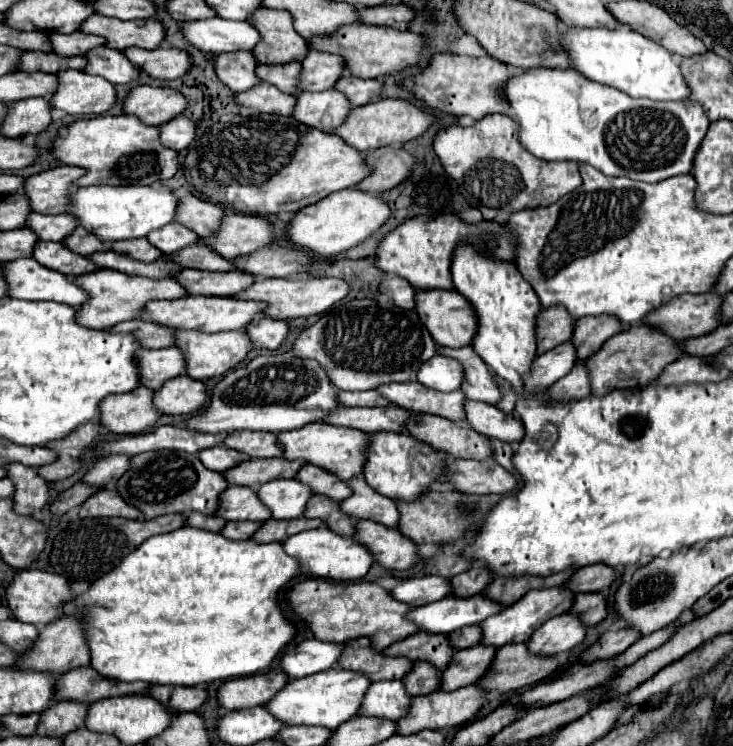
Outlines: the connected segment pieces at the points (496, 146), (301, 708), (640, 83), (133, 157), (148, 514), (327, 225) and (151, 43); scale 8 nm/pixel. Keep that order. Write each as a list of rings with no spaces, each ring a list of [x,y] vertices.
[[[499,113],[483,117],[473,127],[443,127],[433,147],[445,171],[459,183],[467,203],[477,207],[485,219],[509,217],[529,207],[547,207],[583,183],[577,163],[555,163],[529,155],[517,141],[517,121]]]
[[[333,667],[329,671],[321,671],[305,679],[289,681],[287,687],[269,701],[267,709],[287,725],[321,725],[321,727],[337,729],[345,721],[359,715],[365,691],[369,687],[371,687],[371,679],[367,675],[361,675],[359,671]]]
[[[623,25],[615,31],[611,29],[569,29],[563,39],[563,47],[573,57],[573,65],[579,73],[591,81],[615,87],[631,97],[647,97],[655,101],[675,101],[687,99],[691,95],[685,77],[681,75],[681,57],[673,55],[669,49],[661,47],[631,27]]]
[[[99,115],[93,119],[79,119],[73,125],[69,125],[67,135],[65,137],[59,135],[55,139],[53,153],[63,165],[77,165],[87,169],[87,175],[75,181],[77,187],[81,185],[151,185],[155,181],[171,179],[179,171],[179,153],[159,143],[157,135],[159,135],[159,127],[141,123],[141,119],[137,119],[135,115],[119,115],[119,117]]]
[[[151,451],[139,453],[133,457],[131,469],[119,479],[117,491],[119,495],[133,507],[137,507],[145,519],[155,519],[159,515],[169,513],[189,513],[201,511],[205,515],[217,513],[221,505],[221,493],[229,487],[225,475],[217,471],[209,471],[203,467],[197,455],[183,451]]]
[[[341,189],[327,195],[319,203],[303,207],[291,221],[287,237],[297,247],[307,249],[311,253],[337,255],[351,247],[357,247],[367,237],[371,237],[379,227],[385,225],[389,215],[391,215],[391,209],[381,199],[381,195],[373,195],[361,189]]]
[[[93,15],[81,25],[83,33],[93,33],[107,39],[107,47],[127,49],[127,47],[143,47],[157,49],[165,39],[165,27],[155,21],[119,21],[115,17]]]

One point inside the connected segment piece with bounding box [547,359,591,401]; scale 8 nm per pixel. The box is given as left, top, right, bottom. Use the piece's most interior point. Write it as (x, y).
(576, 385)

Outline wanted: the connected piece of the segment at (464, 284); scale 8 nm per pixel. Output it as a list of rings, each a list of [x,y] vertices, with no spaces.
[[[461,243],[455,249],[451,275],[455,291],[465,295],[477,311],[479,331],[473,341],[477,355],[491,367],[495,375],[505,379],[513,391],[521,391],[521,381],[529,375],[533,361],[537,359],[537,333],[535,323],[541,313],[541,301],[533,287],[521,277],[515,265],[485,259],[471,245]]]

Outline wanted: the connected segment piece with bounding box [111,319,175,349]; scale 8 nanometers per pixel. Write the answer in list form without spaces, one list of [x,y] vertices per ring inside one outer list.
[[[145,319],[123,321],[117,327],[113,327],[111,331],[129,331],[147,349],[165,349],[165,347],[173,347],[175,345],[175,329],[159,325],[159,323],[153,323],[153,321],[145,321]]]

